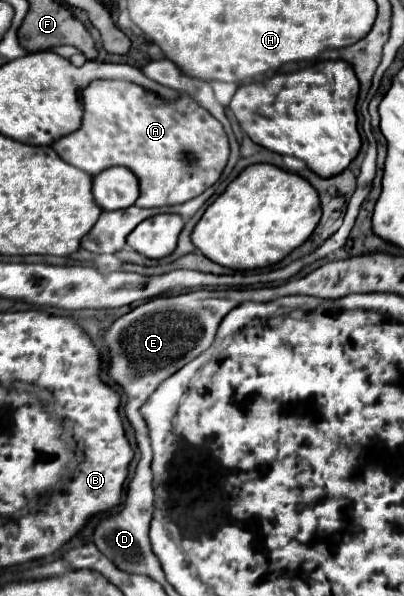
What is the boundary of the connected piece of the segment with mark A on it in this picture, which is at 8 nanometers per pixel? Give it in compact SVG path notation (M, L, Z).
M97 79L83 89L83 109L85 115L81 127L75 133L55 141L51 147L65 163L89 173L91 177L99 175L109 167L131 169L137 175L141 189L141 195L135 201L137 207L163 207L185 203L211 187L227 165L229 141L223 125L189 95L181 95L177 101L167 103L165 99L157 97L137 83Z

